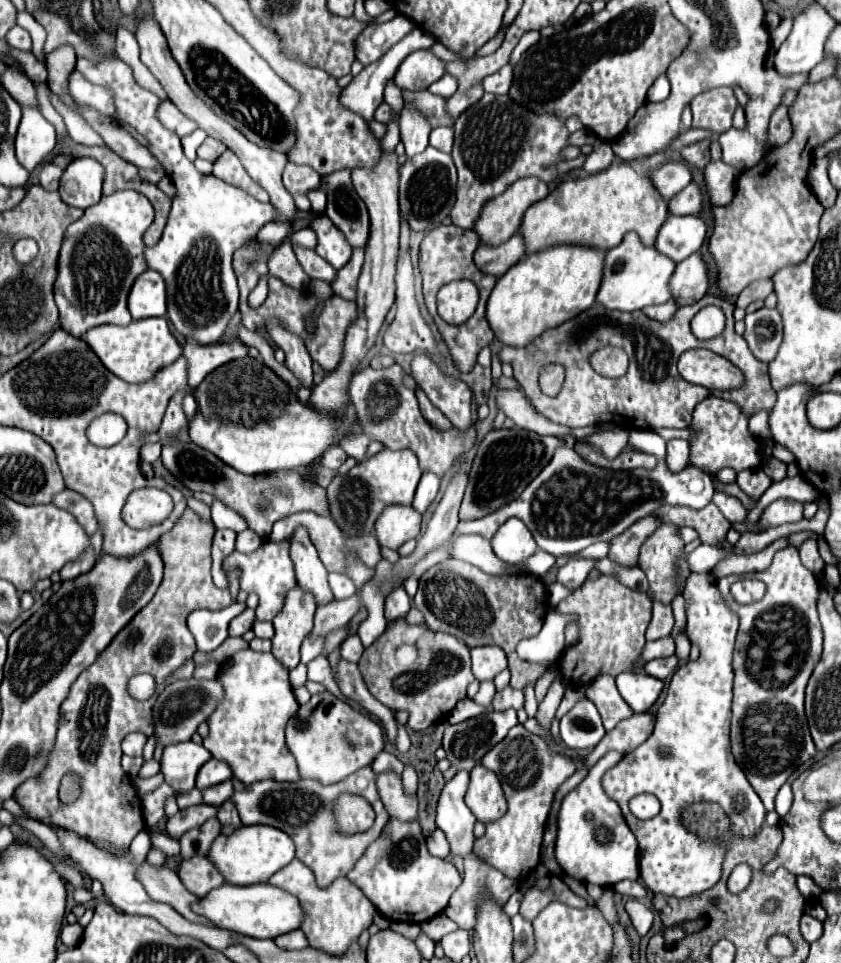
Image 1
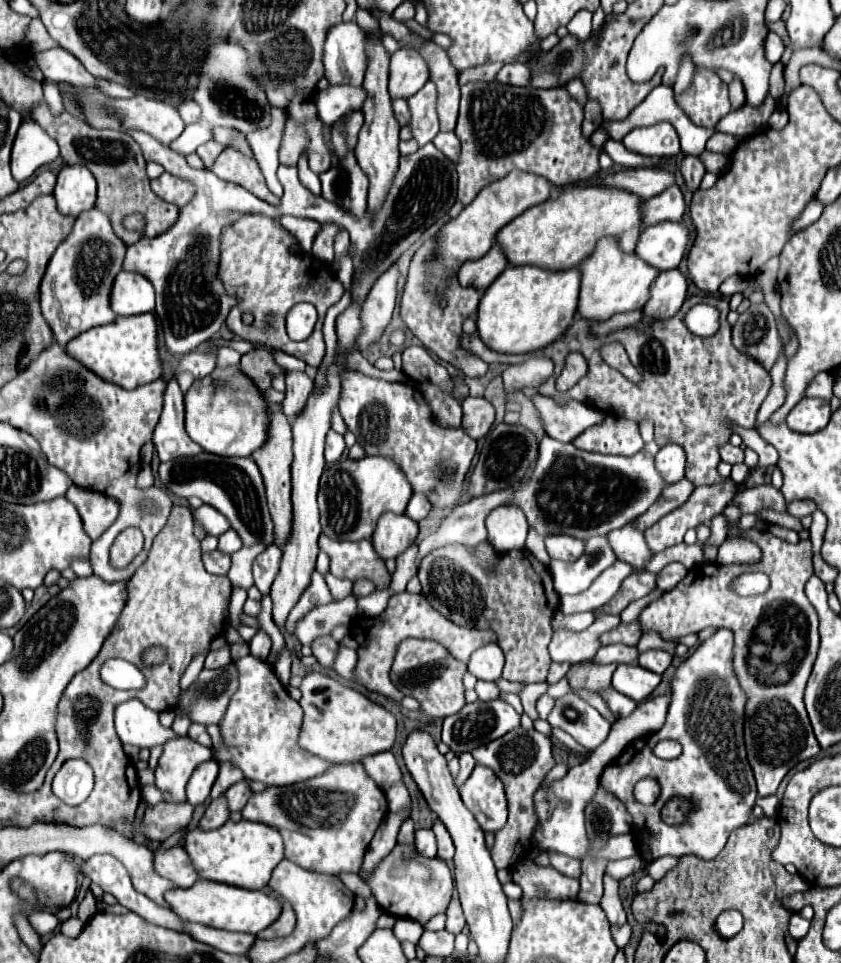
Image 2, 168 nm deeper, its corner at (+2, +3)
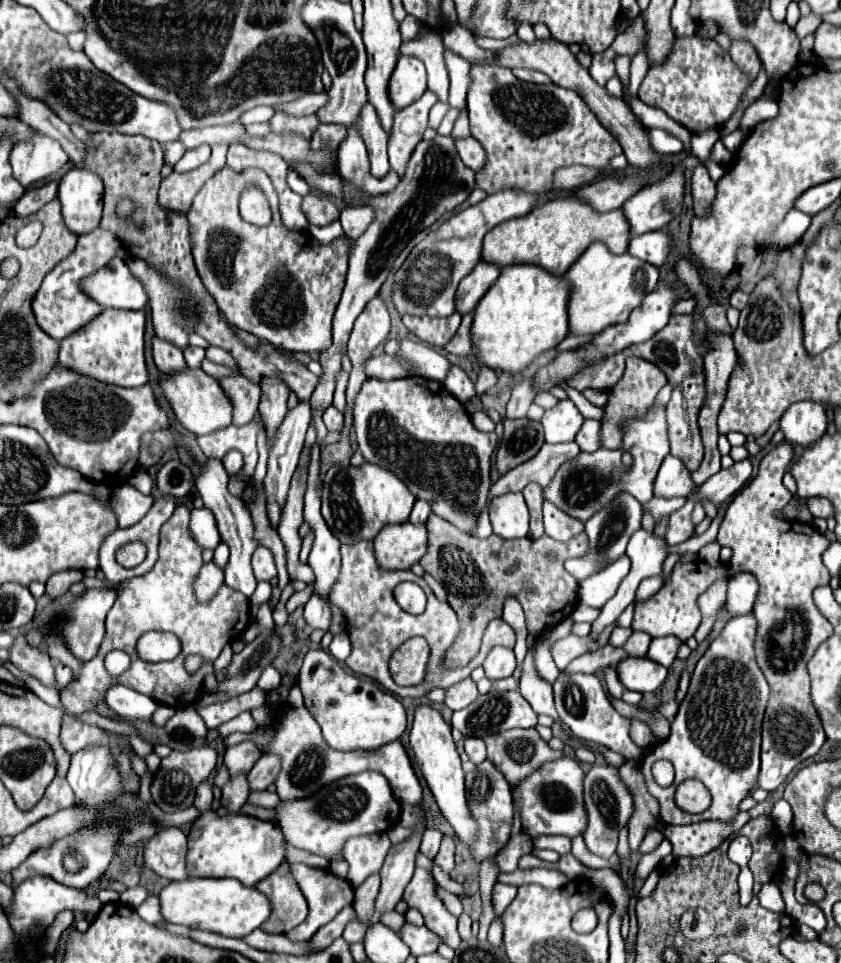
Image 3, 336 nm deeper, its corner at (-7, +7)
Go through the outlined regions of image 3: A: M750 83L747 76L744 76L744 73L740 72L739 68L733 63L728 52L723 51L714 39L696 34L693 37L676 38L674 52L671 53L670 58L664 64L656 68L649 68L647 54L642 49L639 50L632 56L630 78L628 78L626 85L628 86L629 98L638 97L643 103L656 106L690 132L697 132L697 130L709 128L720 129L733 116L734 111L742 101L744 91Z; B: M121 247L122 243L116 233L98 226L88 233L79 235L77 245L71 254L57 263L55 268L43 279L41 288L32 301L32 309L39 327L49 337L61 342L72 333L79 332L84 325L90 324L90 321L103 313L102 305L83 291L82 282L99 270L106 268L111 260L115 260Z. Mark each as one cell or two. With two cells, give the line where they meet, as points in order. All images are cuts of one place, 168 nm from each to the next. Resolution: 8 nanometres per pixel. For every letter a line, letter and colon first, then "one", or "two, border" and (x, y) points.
A: two, border (649, 68), (641, 79), (637, 90), (638, 96)
B: one

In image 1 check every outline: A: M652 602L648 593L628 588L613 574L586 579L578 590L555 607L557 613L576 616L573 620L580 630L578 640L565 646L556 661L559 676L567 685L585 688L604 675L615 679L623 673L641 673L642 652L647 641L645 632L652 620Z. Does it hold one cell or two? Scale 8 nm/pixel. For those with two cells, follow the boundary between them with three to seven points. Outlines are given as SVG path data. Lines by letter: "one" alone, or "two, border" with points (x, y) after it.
A: one

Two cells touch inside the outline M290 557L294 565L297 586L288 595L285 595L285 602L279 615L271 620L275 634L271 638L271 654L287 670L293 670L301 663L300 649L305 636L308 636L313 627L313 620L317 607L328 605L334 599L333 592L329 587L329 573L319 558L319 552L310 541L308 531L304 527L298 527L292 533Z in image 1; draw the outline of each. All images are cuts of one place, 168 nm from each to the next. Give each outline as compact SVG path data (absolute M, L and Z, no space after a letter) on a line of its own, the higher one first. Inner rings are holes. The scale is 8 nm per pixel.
M298 527L292 533L290 557L294 565L297 585L304 592L311 593L316 601L316 607L328 605L334 599L329 587L329 573L319 558L319 552L310 541L308 531L304 527Z
M297 585L285 595L282 611L271 620L275 630L271 654L289 671L301 663L302 641L312 630L316 609L311 593Z

